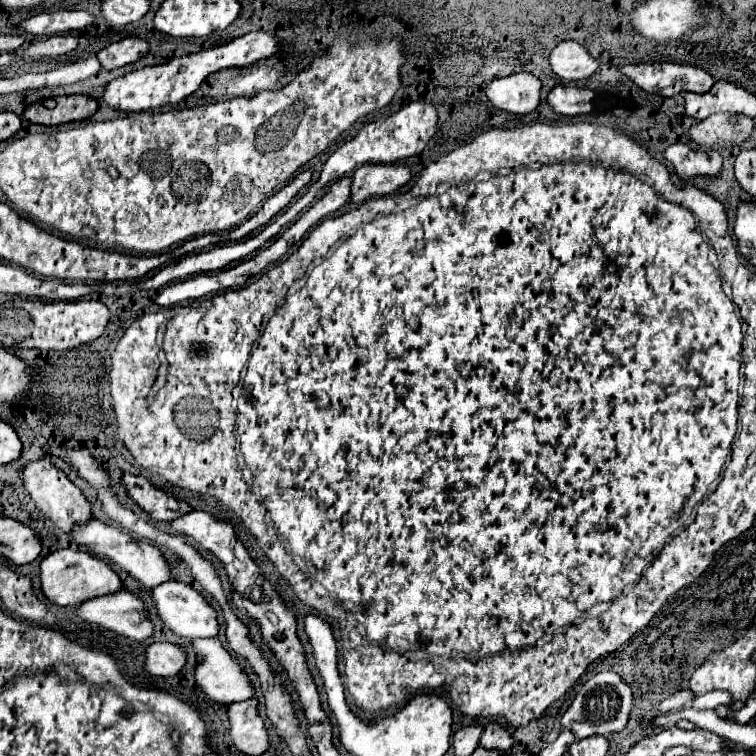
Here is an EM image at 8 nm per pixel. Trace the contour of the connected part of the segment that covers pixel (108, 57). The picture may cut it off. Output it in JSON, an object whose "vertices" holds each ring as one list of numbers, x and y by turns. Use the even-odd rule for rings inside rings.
{"vertices":[[126,37,126,39,120,39,120,41,100,49,96,57,102,63,102,67,110,71,110,69,116,69,116,67,142,59,146,55,146,51,148,51,148,43,144,39]]}

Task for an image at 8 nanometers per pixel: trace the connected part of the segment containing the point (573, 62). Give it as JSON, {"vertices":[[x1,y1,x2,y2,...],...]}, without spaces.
{"vertices":[[562,41,550,53,550,65,558,77,566,81,578,81,588,79,598,69,600,61,594,59,578,41]]}

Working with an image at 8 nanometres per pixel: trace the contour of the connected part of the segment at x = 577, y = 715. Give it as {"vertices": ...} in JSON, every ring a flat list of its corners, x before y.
{"vertices":[[600,671,580,687,572,705,562,715,560,723,562,723,562,729,572,731,576,739,586,739,590,735,610,737,614,733,620,733,628,725,632,703,634,703,634,697,632,697,630,685,626,685,624,679,614,671]]}

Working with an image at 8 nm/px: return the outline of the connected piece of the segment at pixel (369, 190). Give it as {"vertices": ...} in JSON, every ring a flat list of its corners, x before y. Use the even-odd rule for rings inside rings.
{"vertices":[[362,165,354,171,350,203,364,203,370,197,390,195,410,181,410,169,404,165]]}

